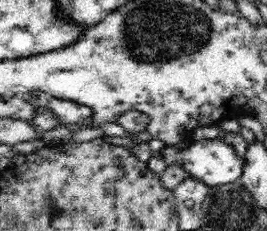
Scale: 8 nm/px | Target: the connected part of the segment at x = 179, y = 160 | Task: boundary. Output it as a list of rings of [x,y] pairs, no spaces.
[[[222,139],[190,140],[188,146],[180,148],[176,146],[164,146],[160,151],[161,158],[170,165],[179,165],[198,182],[202,181],[209,187],[223,186],[238,182],[244,173],[244,162],[231,145],[224,143]]]

